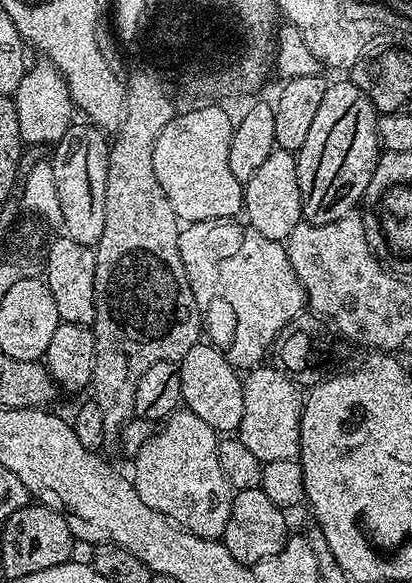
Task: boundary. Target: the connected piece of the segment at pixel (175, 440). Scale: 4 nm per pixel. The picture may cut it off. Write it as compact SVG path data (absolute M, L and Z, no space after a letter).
M179 410L166 417L154 436L148 442L144 442L144 446L132 460L134 464L132 483L140 494L140 498L144 498L145 504L155 508L157 512L162 512L181 528L186 528L192 534L205 540L221 538L230 517L232 489L228 478L224 478L224 470L220 470L219 439L219 433L214 432L212 426L208 426L208 422L196 418L196 414Z

